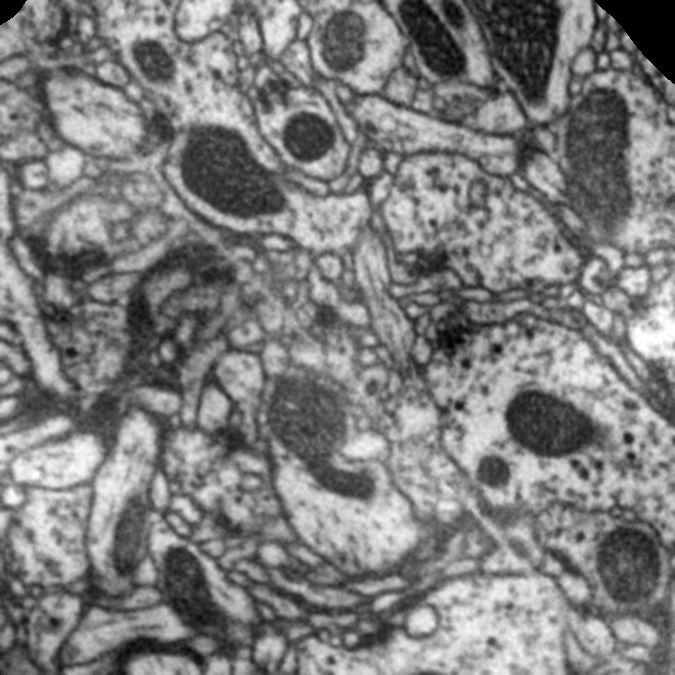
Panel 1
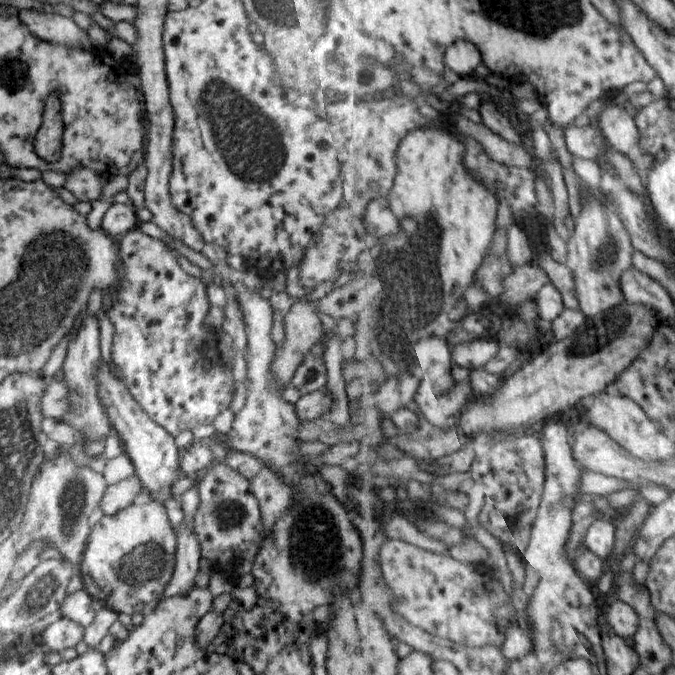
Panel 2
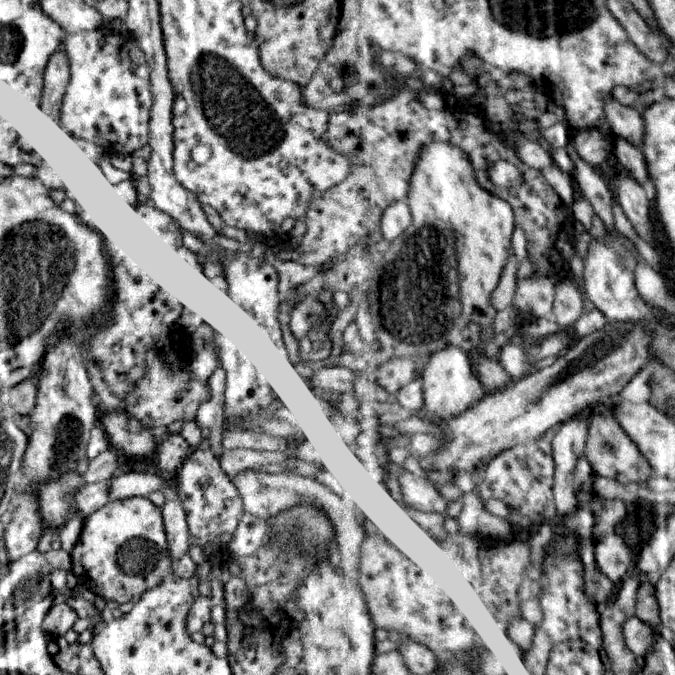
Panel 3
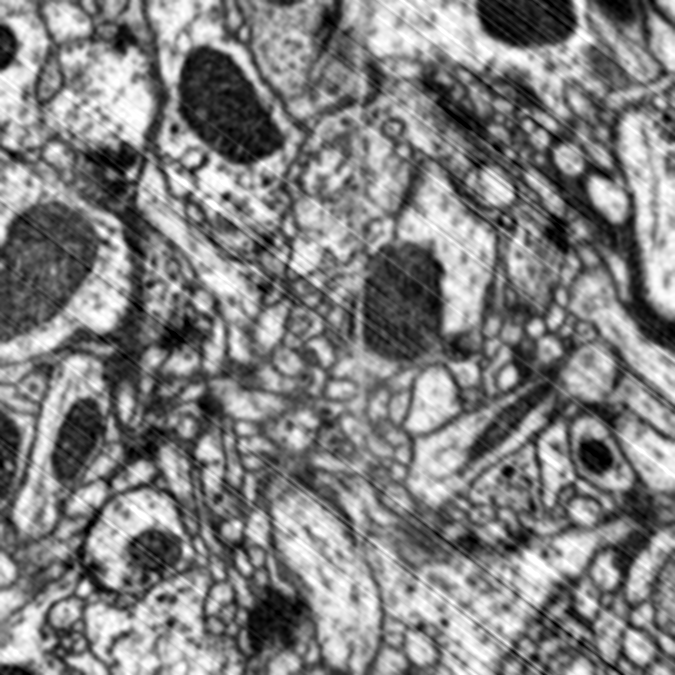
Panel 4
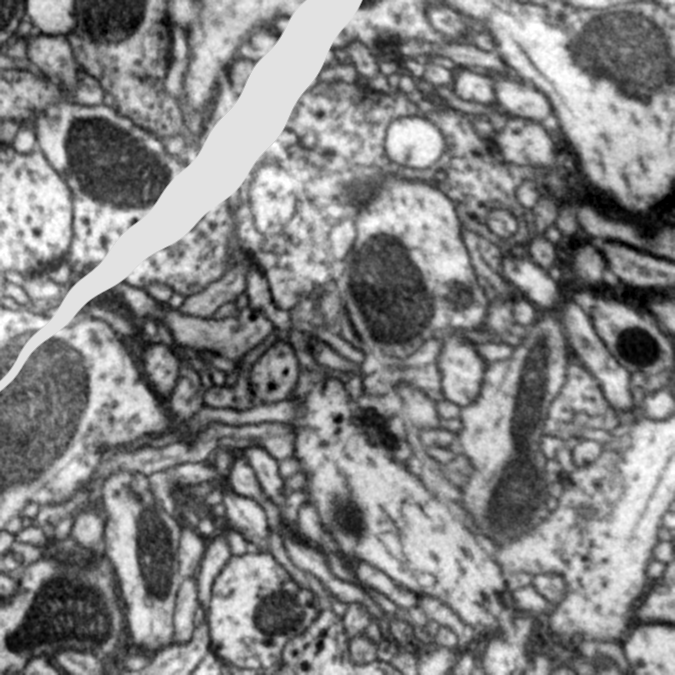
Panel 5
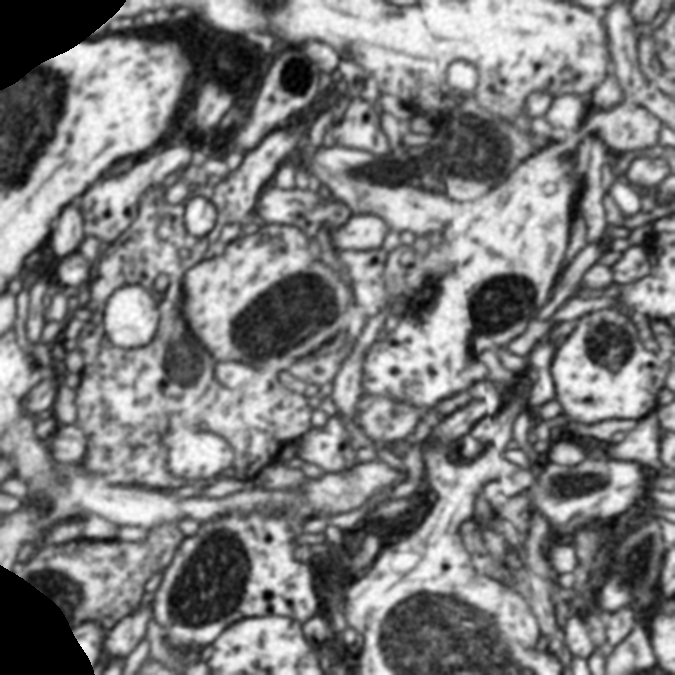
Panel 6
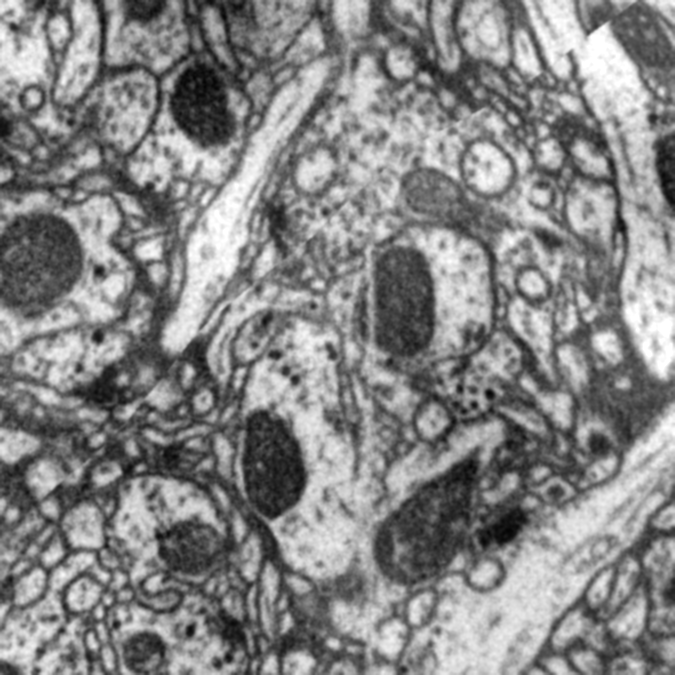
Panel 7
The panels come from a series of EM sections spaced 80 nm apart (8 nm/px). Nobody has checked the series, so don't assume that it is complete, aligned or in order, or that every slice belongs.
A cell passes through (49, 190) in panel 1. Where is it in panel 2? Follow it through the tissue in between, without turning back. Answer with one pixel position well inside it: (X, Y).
(417, 671)

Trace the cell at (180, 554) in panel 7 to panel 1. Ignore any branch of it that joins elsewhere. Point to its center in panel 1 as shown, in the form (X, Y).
(355, 39)

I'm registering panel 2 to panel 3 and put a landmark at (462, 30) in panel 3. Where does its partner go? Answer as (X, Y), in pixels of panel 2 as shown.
(448, 21)

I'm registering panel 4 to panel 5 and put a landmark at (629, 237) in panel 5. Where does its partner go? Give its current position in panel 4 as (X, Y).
(638, 362)

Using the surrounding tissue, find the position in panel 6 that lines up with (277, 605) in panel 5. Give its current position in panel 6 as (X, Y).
(604, 355)

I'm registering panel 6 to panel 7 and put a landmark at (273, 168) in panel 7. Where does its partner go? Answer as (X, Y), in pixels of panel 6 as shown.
(222, 493)

